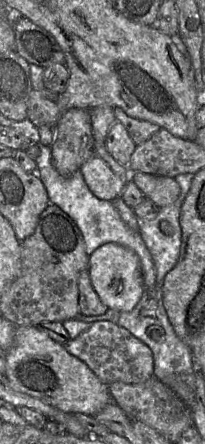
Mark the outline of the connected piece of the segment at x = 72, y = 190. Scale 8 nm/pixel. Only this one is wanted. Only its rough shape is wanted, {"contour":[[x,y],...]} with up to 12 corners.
{"contour":[[40,144],[36,173],[49,202],[76,222],[90,255],[106,243],[139,257],[145,289],[158,283],[140,232],[80,170],[61,176]]}

